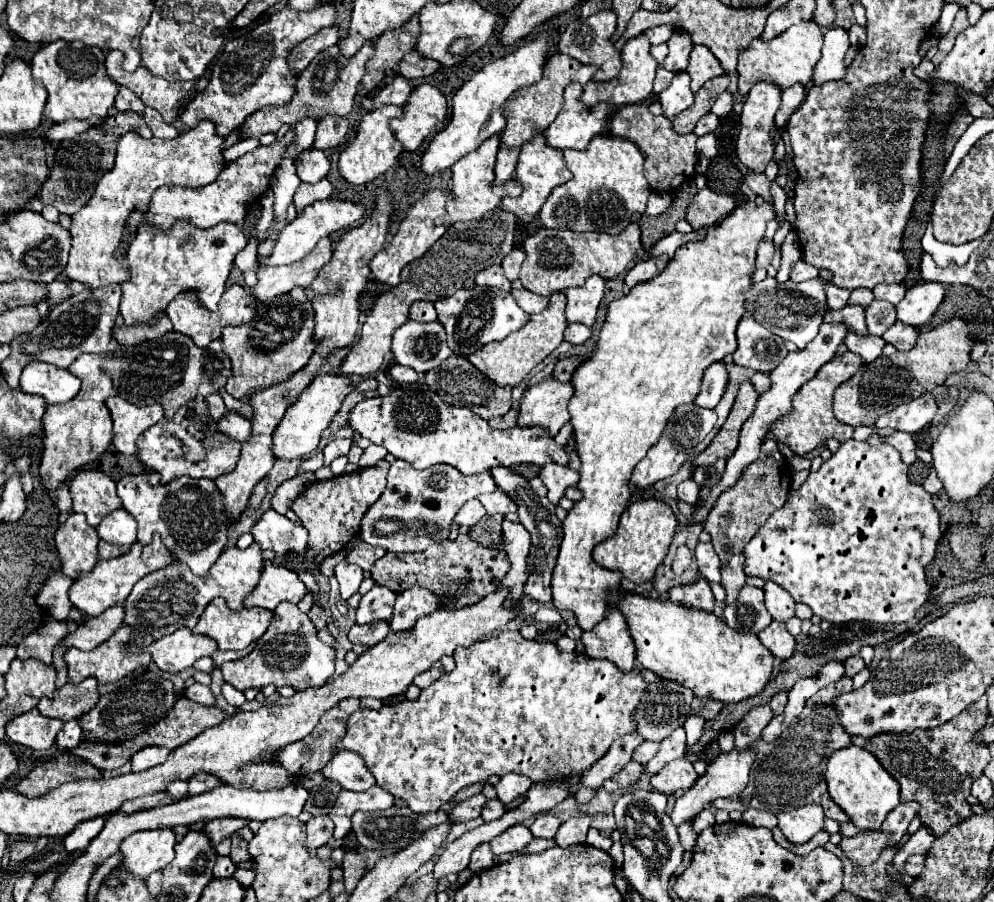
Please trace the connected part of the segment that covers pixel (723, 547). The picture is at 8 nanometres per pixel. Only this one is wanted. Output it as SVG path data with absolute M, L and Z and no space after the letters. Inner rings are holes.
M766 438L762 442L760 458L752 466L748 466L748 470L744 470L744 474L740 476L736 486L732 486L732 490L726 490L718 498L708 520L704 522L704 530L712 536L712 546L722 560L720 584L726 590L726 600L724 600L726 604L734 602L740 588L746 584L744 546L758 532L758 528L768 520L768 516L784 506L790 492L790 480L792 480L792 470L786 468L786 460L780 454L776 442L772 438Z

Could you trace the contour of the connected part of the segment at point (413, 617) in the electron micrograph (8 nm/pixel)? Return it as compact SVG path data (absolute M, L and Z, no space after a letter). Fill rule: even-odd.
M420 586L404 590L394 604L394 616L390 620L390 628L392 632L408 630L416 624L418 618L432 614L436 608L438 608L438 598L430 590Z

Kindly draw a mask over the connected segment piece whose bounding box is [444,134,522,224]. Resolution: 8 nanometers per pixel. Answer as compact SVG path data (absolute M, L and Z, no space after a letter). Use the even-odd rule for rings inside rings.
M494 134L492 138L484 140L476 152L470 152L470 154L462 156L462 158L452 166L454 186L452 186L452 198L450 198L450 202L446 204L446 206L448 206L448 214L444 216L444 222L452 224L452 222L476 220L476 218L480 218L482 214L494 210L506 194L518 196L518 192L522 192L522 186L520 186L520 182L518 182L516 178L508 180L508 182L502 184L502 186L494 186L494 184L492 184L492 182L494 182L494 164L496 164L498 146L500 146L500 134Z

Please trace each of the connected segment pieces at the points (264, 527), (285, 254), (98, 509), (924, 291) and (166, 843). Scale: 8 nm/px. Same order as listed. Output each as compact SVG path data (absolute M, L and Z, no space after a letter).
M274 510L264 512L262 518L250 528L250 534L262 550L274 550L276 556L296 552L300 558L304 558L308 532L304 532L304 526L298 522L290 522L286 516Z
M320 200L320 202L314 202L296 220L292 220L286 226L286 230L282 230L278 244L274 248L274 254L266 262L280 266L280 264L290 264L290 262L304 258L318 244L320 238L332 236L338 230L350 228L354 222L358 222L364 216L364 212L366 212L364 204L358 204L358 202L352 202L352 200Z
M82 470L70 482L74 512L82 512L90 526L98 526L102 518L122 506L116 494L116 482L100 470Z
M918 282L906 290L906 296L896 306L898 320L908 326L926 324L944 298L944 286L938 282Z
M172 828L144 830L122 840L122 864L138 876L150 876L174 860L176 834Z

